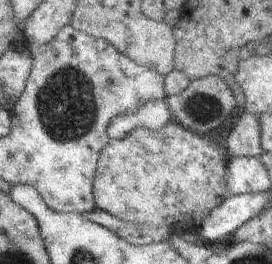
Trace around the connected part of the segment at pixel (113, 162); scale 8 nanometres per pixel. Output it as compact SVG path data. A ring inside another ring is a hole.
M175 120L164 124L159 131L137 127L123 138L110 139L109 144L100 152L93 181L94 201L101 210L126 223L157 228L163 226L173 232L193 231L200 228L210 212L225 198L230 197L226 185L227 162L224 149L209 134L197 134Z

